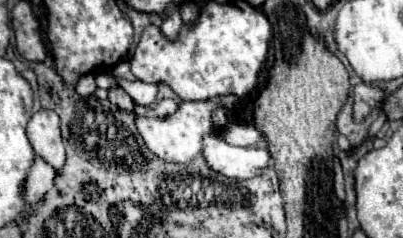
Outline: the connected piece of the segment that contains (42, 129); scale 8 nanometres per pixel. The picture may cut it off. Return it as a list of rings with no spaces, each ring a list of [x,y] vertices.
[[[39,110],[27,124],[27,138],[35,156],[47,160],[57,172],[65,164],[65,146],[59,130],[59,116],[53,110]]]

